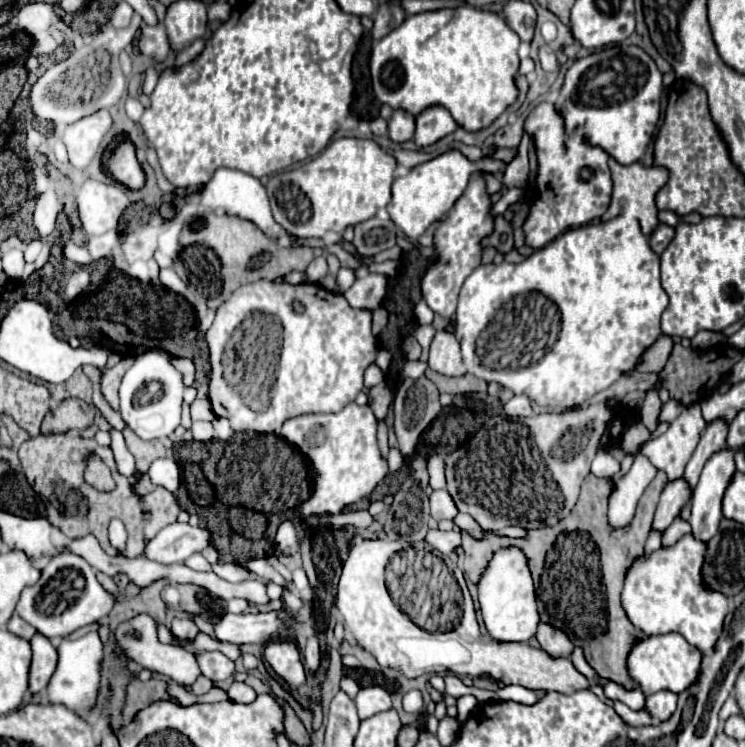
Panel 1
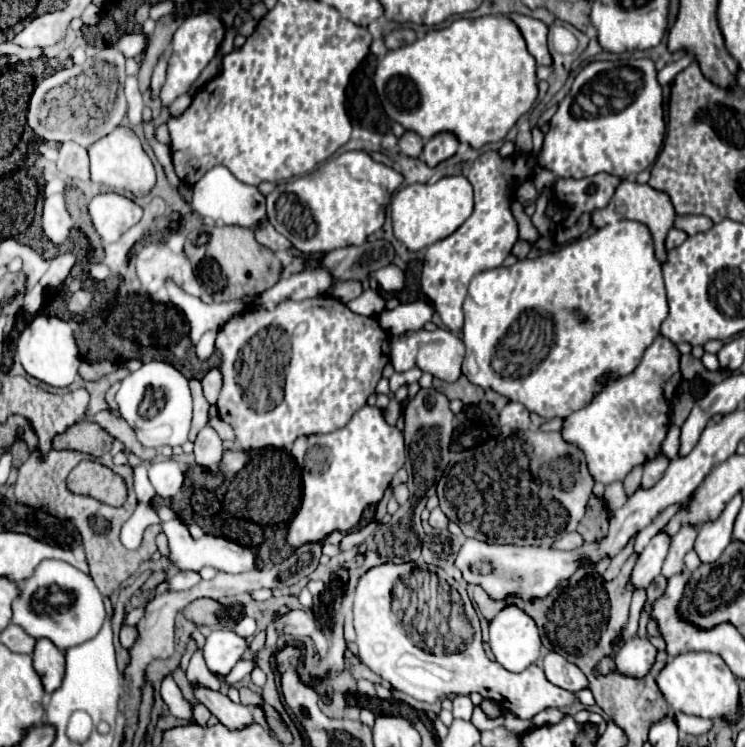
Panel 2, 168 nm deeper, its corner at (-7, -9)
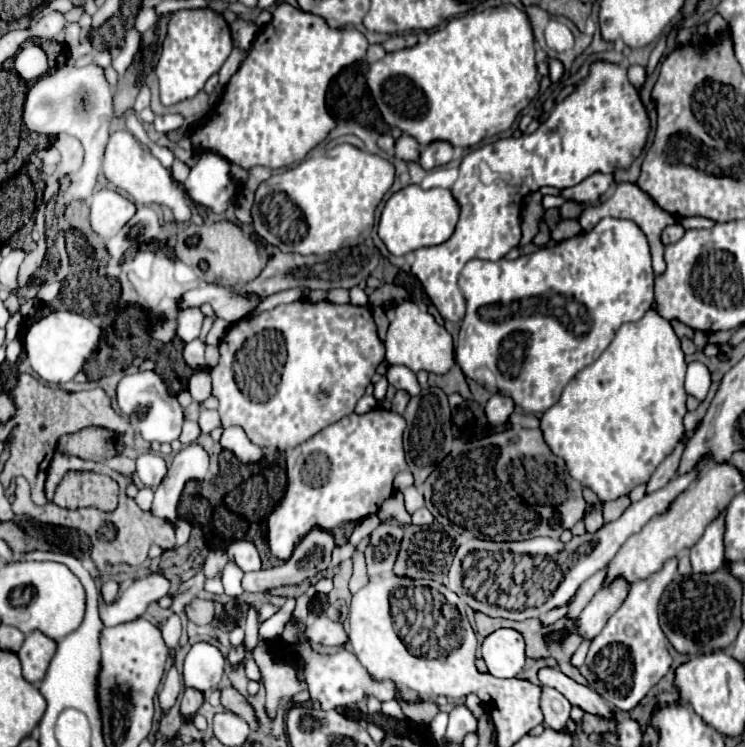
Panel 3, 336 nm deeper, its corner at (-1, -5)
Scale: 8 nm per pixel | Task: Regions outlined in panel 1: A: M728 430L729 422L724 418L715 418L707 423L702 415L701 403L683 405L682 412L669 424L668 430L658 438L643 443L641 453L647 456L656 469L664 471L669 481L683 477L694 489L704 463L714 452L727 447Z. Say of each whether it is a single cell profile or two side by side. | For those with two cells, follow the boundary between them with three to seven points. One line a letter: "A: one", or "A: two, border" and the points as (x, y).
A: two, border (707, 423), (689, 459), (685, 463), (683, 476)

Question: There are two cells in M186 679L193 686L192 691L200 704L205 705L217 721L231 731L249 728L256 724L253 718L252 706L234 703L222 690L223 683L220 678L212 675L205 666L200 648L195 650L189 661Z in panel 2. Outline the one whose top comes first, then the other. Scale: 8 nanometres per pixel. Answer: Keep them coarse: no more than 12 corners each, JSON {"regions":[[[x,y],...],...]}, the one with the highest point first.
{"regions":[[[200,648],[189,661],[186,679],[201,691],[221,691],[220,678],[206,668]],[[192,688],[196,699],[231,731],[256,724],[252,706],[225,691]]]}

